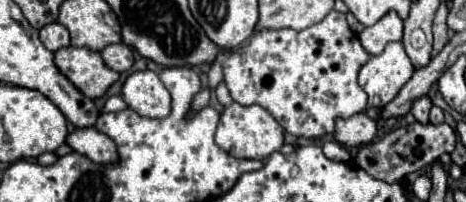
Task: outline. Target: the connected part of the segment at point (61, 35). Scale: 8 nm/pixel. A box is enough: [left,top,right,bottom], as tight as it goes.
[39,23,69,51]

